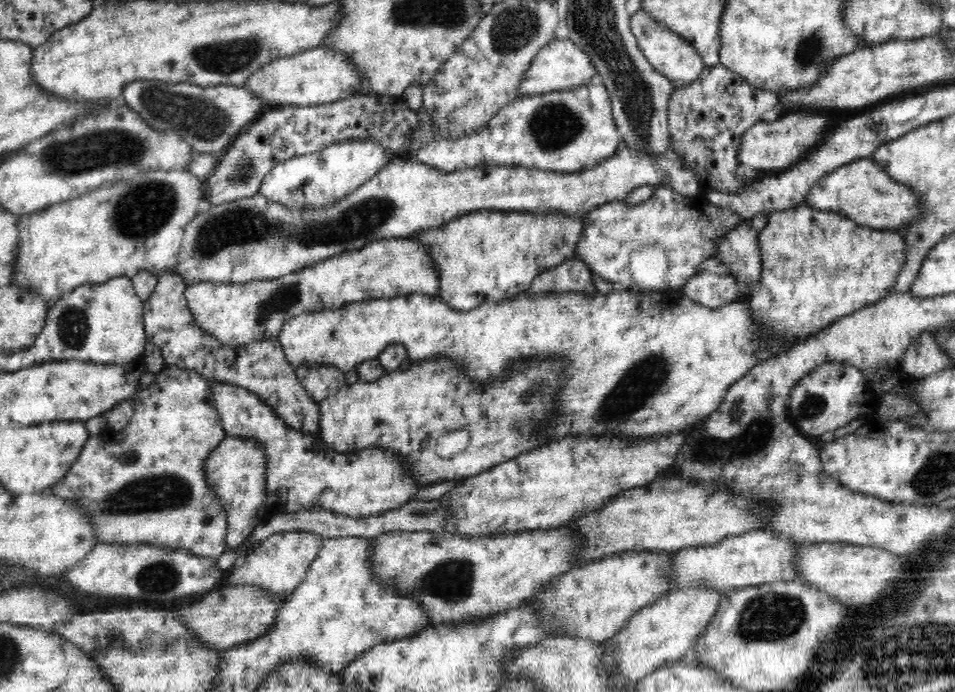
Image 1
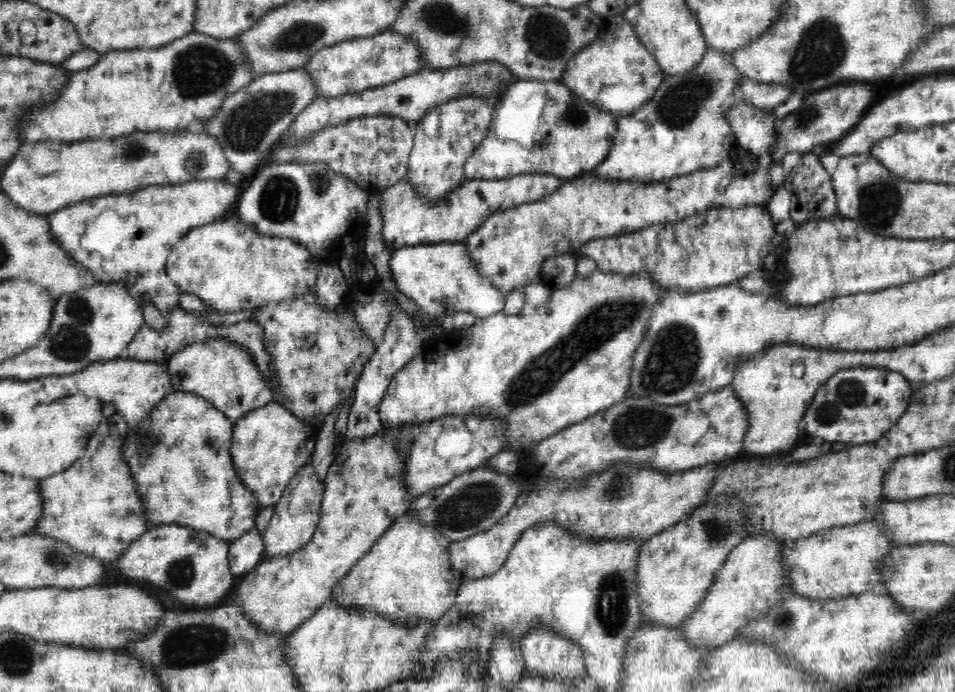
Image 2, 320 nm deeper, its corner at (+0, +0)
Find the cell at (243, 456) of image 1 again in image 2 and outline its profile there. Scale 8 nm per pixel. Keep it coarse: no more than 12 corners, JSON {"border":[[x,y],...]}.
{"border":[[276,400],[233,423],[231,455],[262,509],[310,461],[316,427]]}

